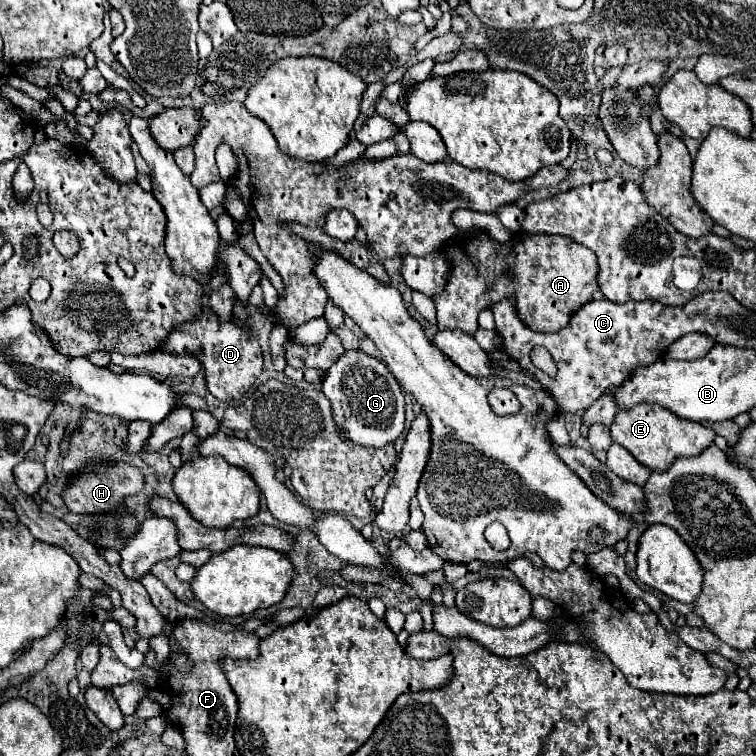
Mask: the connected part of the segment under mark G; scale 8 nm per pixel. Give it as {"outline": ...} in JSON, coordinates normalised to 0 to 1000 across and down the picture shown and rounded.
{"outline":[[[455,466],[431,492],[426,519],[437,526],[442,561],[455,582],[474,590],[505,593],[534,569],[534,521],[519,492],[503,476],[481,466]]]}

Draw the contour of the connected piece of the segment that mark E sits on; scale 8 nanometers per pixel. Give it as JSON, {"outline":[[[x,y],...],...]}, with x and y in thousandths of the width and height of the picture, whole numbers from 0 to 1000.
{"outline":[[[844,534],[833,542],[815,545],[807,571],[810,571],[810,582],[825,590],[833,601],[839,601],[839,606],[849,616],[860,622],[873,622],[873,624],[886,619],[886,611],[892,611],[894,606],[923,603],[944,585],[944,577],[947,577],[939,563],[902,556],[892,550],[886,542],[868,534]]]}

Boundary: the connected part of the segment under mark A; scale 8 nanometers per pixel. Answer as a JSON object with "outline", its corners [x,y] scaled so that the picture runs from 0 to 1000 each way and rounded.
{"outline":[[[635,307],[632,312],[627,312],[622,317],[603,312],[603,315],[593,317],[585,328],[595,344],[595,368],[593,368],[590,384],[574,394],[582,437],[606,434],[624,444],[632,434],[632,423],[630,423],[632,413],[638,407],[648,407],[667,392],[677,392],[677,394],[683,394],[685,415],[704,437],[738,439],[741,434],[746,434],[751,429],[751,423],[762,413],[762,407],[775,402],[778,397],[783,397],[783,386],[791,384],[791,376],[788,376],[791,347],[788,347],[786,333],[754,315],[746,315],[746,312],[714,310],[714,312],[693,312],[690,315],[690,312],[680,310],[680,315],[675,320],[661,323],[661,320],[651,317],[643,307]]]}

